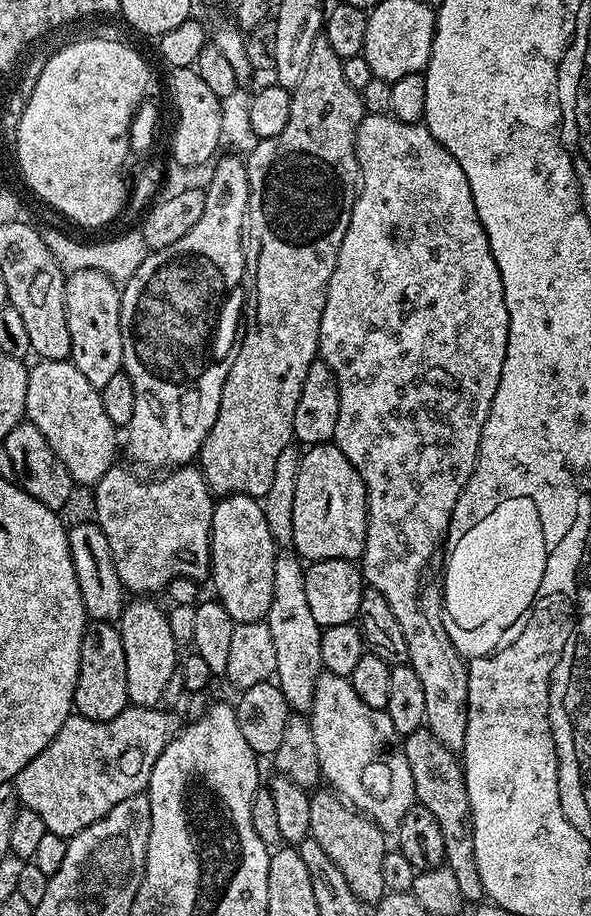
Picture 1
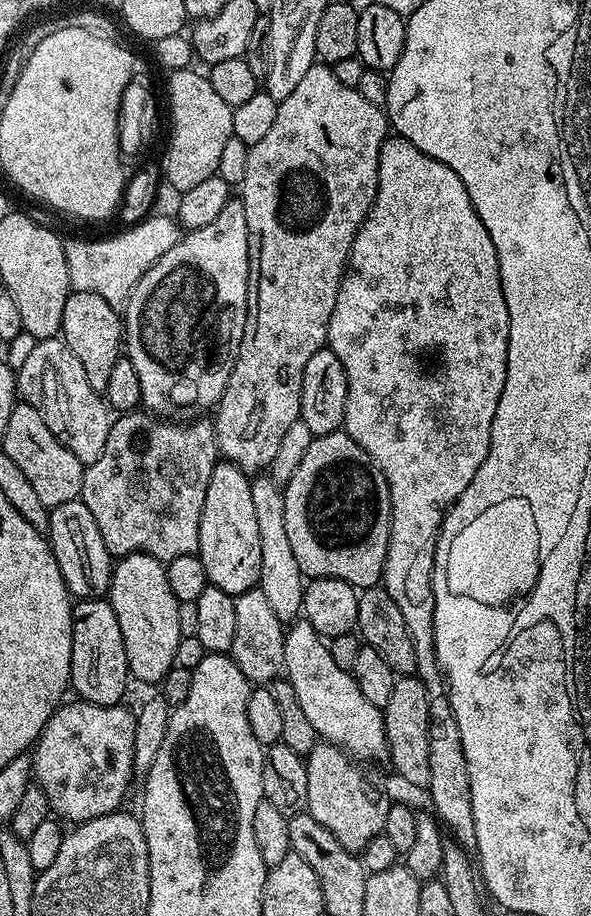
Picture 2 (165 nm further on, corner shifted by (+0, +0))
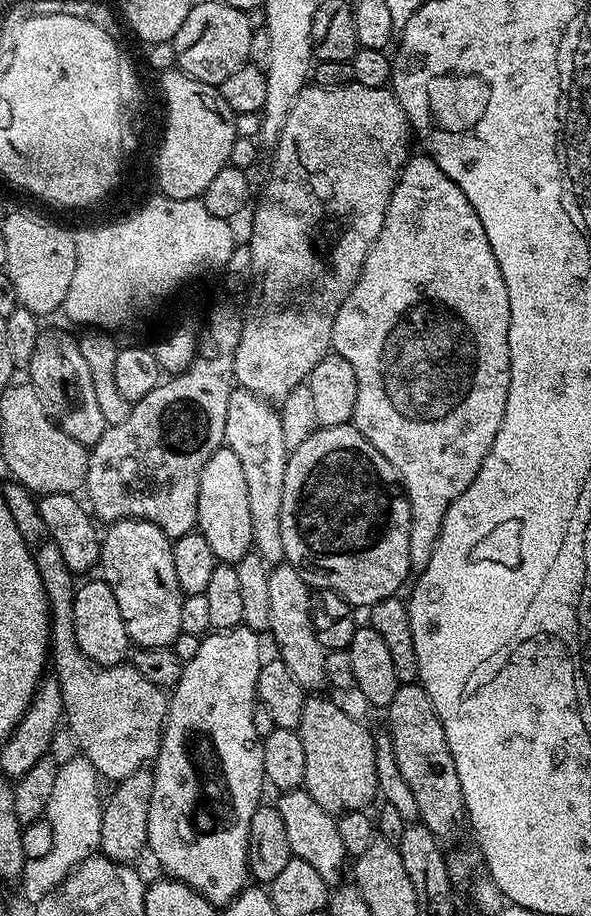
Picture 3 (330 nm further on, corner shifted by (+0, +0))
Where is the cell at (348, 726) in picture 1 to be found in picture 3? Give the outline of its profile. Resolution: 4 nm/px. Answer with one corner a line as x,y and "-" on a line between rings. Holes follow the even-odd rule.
281,562
268,573
270,582
270,637
276,643
278,659
294,674
305,690
320,690
325,687
324,649
314,634
310,622
310,598
312,592
298,570
287,562

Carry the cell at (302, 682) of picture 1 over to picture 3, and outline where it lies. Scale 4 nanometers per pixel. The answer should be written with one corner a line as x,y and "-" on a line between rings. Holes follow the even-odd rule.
233,387
230,403
226,406
226,434
224,444
238,454
246,477
246,495
250,502
250,526
252,547
265,564
275,566
284,560
282,550
282,482
286,478
286,466
290,449
282,442
280,413
269,401

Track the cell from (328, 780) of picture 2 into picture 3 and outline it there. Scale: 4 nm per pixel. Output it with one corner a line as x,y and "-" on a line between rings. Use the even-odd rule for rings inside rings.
312,694
307,697
302,706
302,722
298,729
302,738
302,750
306,754
306,774
304,775
304,783
302,785
304,791
310,794
310,798
314,798
314,802
318,802
318,806
322,806
322,810
333,814
343,814
346,812
358,812
367,809
368,803
372,799
377,799
378,796
378,770
376,769
376,759
374,758
374,746
376,745
376,737
373,729
368,729
360,720
355,720
350,713
344,708
339,708
332,700
327,700
326,697
320,696
324,694

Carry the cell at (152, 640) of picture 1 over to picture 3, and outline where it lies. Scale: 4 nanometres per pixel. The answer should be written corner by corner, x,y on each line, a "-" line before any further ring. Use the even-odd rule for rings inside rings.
118,520
111,525
108,533
103,533
100,542
100,562
99,571
102,578
114,590
114,598
118,602
118,610
122,610
122,622
126,622
126,634
129,641
138,648
171,648
172,643
179,638
182,626
182,602
184,601
184,591
178,586
178,574
174,574
174,554
172,553
173,541
158,526
154,526
145,520

